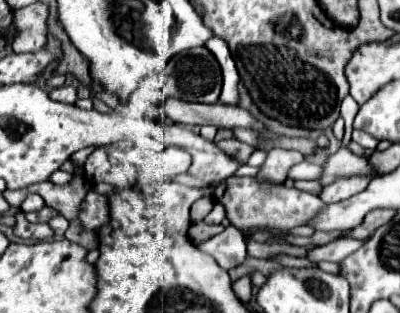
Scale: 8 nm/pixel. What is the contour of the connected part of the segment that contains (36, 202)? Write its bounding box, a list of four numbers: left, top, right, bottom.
[22,193,44,211]

